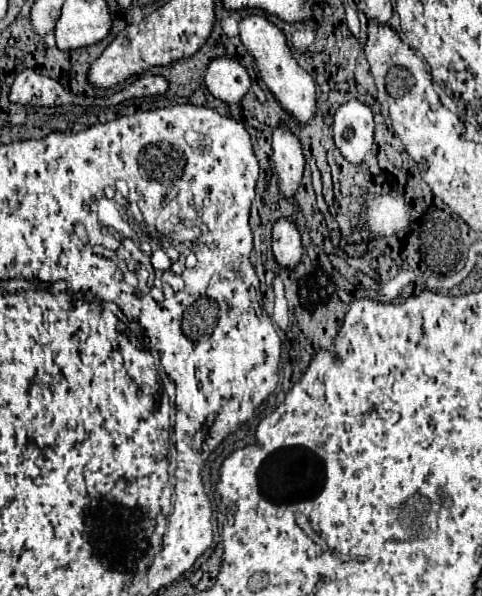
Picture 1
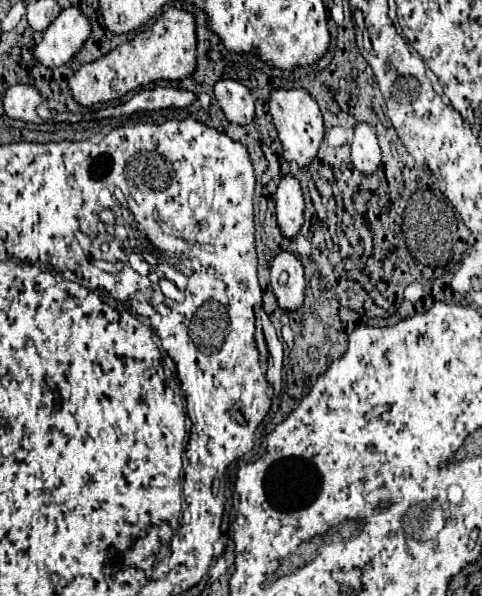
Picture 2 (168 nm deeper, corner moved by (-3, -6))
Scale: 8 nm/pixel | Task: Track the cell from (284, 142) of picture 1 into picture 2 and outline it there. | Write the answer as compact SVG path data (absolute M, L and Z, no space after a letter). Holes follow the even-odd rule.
M284 174L274 198L280 230L286 238L294 238L302 226L304 214L304 194L300 188L300 180L294 174Z

